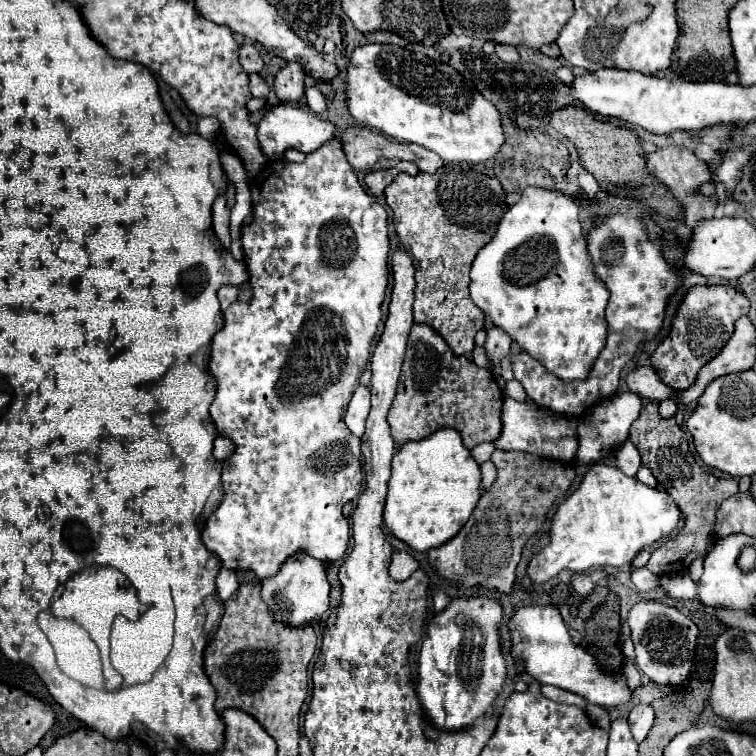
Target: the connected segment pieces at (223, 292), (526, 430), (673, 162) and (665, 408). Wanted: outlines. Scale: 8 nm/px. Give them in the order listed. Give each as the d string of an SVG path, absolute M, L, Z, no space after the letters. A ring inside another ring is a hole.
M223 286L219 288L219 302L221 302L221 308L225 310L231 302L237 300L237 288L235 286Z
M505 398L503 404L503 430L501 436L493 442L499 450L521 450L535 456L559 460L559 462L573 462L579 448L577 436L577 418L543 412L535 402L517 402L513 398Z
M669 146L669 148L659 148L655 150L653 154L647 156L647 170L651 176L655 176L659 182L663 182L671 194L683 204L685 212L687 212L687 228L691 230L699 220L709 220L713 218L715 214L715 208L717 208L717 202L715 198L711 196L701 196L701 186L711 182L713 174L711 170L707 168L707 164L703 164L701 160L695 158L695 154L687 148L675 148L675 146Z
M667 398L667 400L659 402L659 412L661 412L663 418L671 418L671 416L675 416L677 408L679 408L679 402L677 402L675 398Z

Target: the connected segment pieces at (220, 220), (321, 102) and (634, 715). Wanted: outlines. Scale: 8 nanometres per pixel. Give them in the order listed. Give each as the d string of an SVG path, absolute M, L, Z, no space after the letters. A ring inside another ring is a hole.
M217 196L213 204L213 232L219 238L221 246L227 250L231 244L231 236L229 236L229 210L225 208L225 196Z
M307 88L305 90L305 102L311 108L311 112L315 112L315 114L323 114L325 108L327 108L325 96L317 88Z
M637 704L631 714L629 714L629 724L631 724L631 732L633 732L633 738L637 742L643 742L645 736L649 734L649 730L653 728L653 722L655 722L655 714L653 714L653 708L649 704Z

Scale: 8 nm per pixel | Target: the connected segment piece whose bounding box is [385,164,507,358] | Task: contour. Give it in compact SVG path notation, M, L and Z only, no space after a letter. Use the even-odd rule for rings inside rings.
M445 164L435 174L419 172L417 176L401 172L395 180L385 188L385 198L389 208L393 210L393 226L399 236L401 248L413 258L415 268L415 322L429 324L437 330L449 348L457 356L471 358L473 354L473 336L483 328L485 314L471 302L469 298L469 268L477 252L493 238L497 224L507 212L505 192L497 178L487 176L485 172L473 170L469 164Z

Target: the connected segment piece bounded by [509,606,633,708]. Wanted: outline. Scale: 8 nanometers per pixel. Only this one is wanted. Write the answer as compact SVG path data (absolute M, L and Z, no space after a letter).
M527 606L527 608L521 608L509 620L509 628L511 628L511 638L513 638L513 658L515 660L523 658L527 674L531 674L541 684L551 684L551 686L575 692L575 694L583 696L589 704L597 704L597 706L605 706L605 708L627 704L633 698L633 692L631 692L631 688L627 684L625 674L619 674L619 676L605 674L597 666L595 656L591 656L583 646L577 646L571 640L569 632L565 630L565 622L563 622L563 618L561 618L561 614L559 614L557 608L553 608L553 606Z

